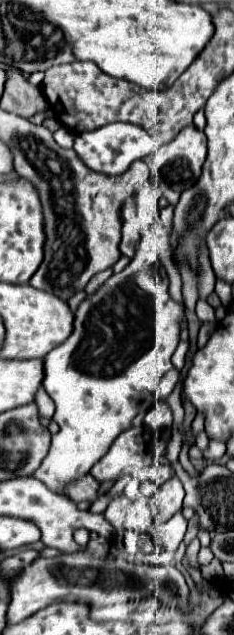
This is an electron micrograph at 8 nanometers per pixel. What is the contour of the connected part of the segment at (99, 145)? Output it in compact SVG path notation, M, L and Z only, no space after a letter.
M110 123L96 131L84 131L74 137L74 151L78 157L88 165L90 169L106 175L120 175L124 173L134 161L144 159L148 153L152 153L160 143L148 135L142 127L136 127L132 123Z

